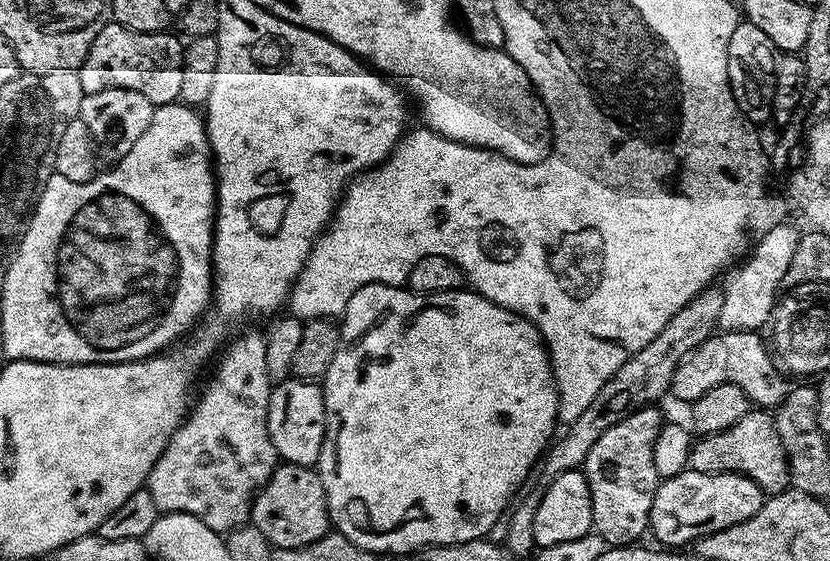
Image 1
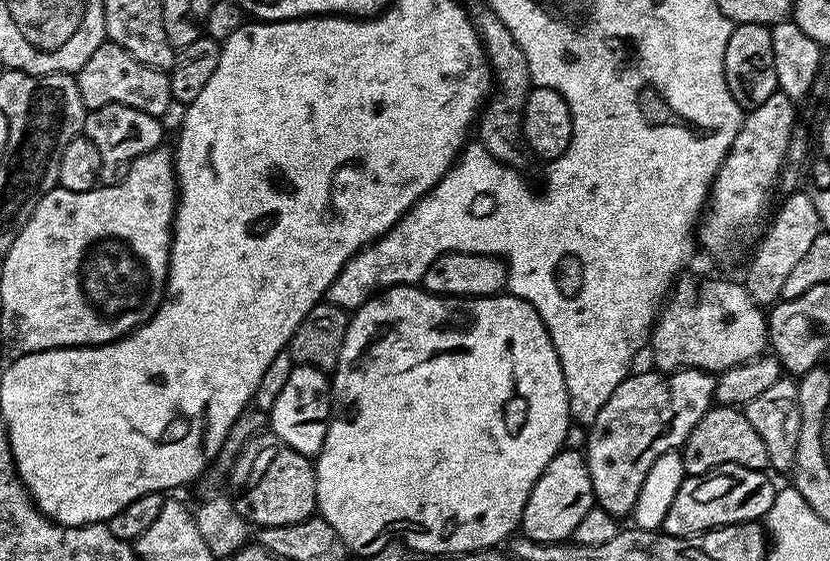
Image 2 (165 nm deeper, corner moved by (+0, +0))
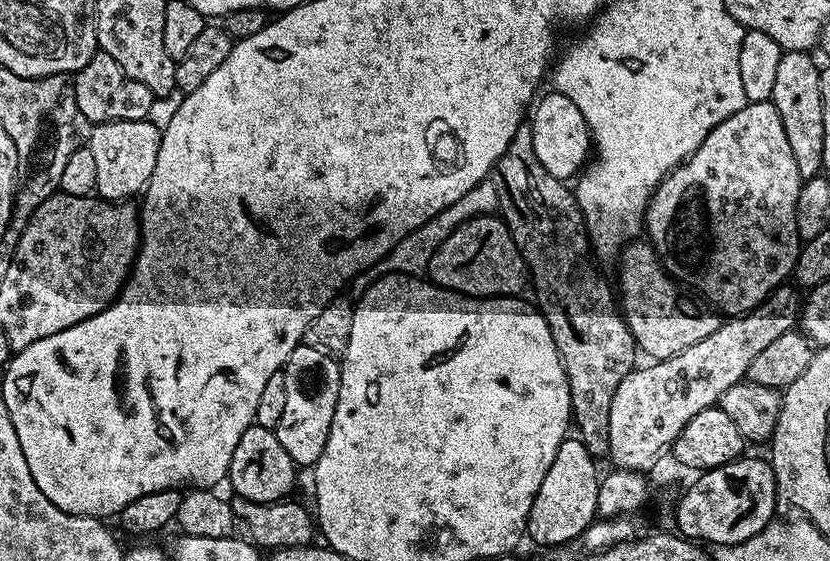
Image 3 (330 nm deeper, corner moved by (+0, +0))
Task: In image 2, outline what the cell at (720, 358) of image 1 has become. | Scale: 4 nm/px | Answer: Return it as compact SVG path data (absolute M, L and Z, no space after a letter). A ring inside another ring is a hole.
M677 279L670 295L667 297L666 303L663 305L662 311L657 315L656 322L652 326L650 333L650 348L652 344L652 364L651 367L658 372L681 372L684 368L697 368L703 372L711 372L719 374L730 370L734 366L738 366L742 362L750 362L754 358L765 355L768 343L768 317L765 309L757 304L756 299L748 293L747 287L743 283L740 284L736 280L704 280L701 284L695 284L692 280Z

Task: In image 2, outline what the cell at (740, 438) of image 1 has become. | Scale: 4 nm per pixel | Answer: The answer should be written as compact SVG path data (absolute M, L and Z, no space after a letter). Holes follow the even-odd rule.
M713 406L707 414L690 430L684 447L679 449L684 463L684 471L690 476L705 476L707 472L719 470L726 464L737 464L750 470L765 471L768 468L766 445L746 414L736 406Z

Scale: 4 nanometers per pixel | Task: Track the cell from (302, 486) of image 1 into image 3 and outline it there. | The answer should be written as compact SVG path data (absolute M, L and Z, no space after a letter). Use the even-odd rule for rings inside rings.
M253 426L244 431L242 438L238 438L238 446L234 446L226 480L227 483L232 483L235 495L239 499L250 502L278 502L293 495L296 472L298 465L292 461L290 454L286 454L282 442L278 442L275 431L271 428Z

